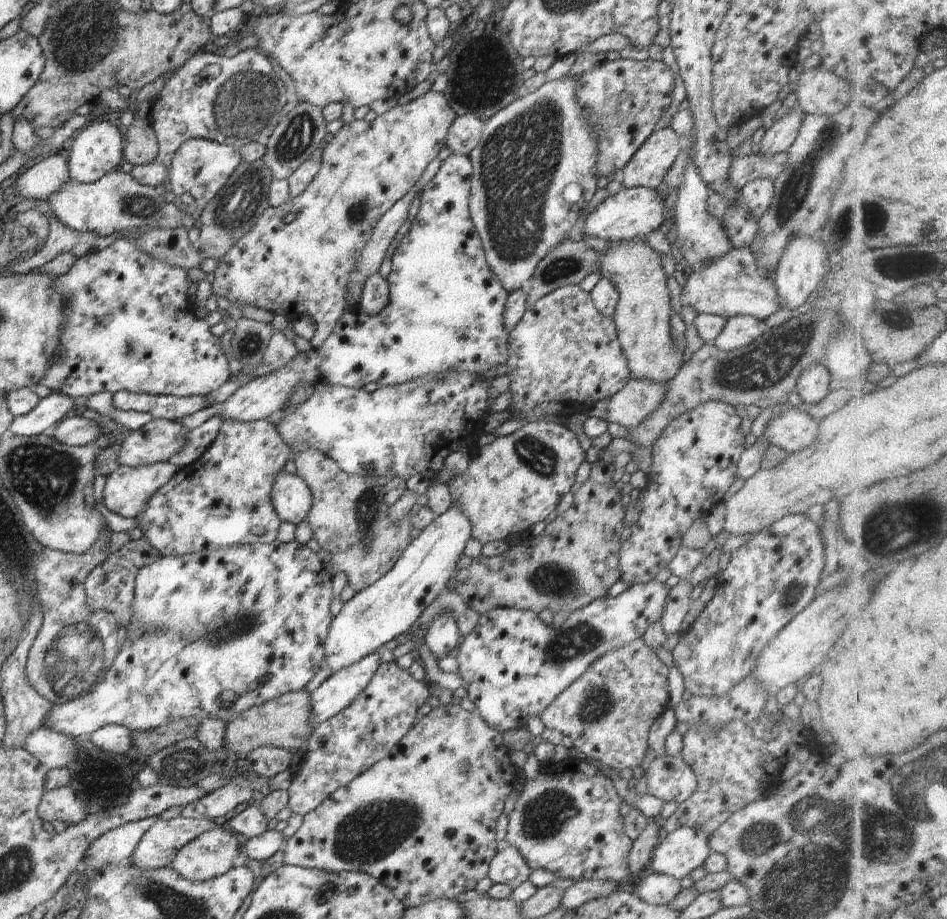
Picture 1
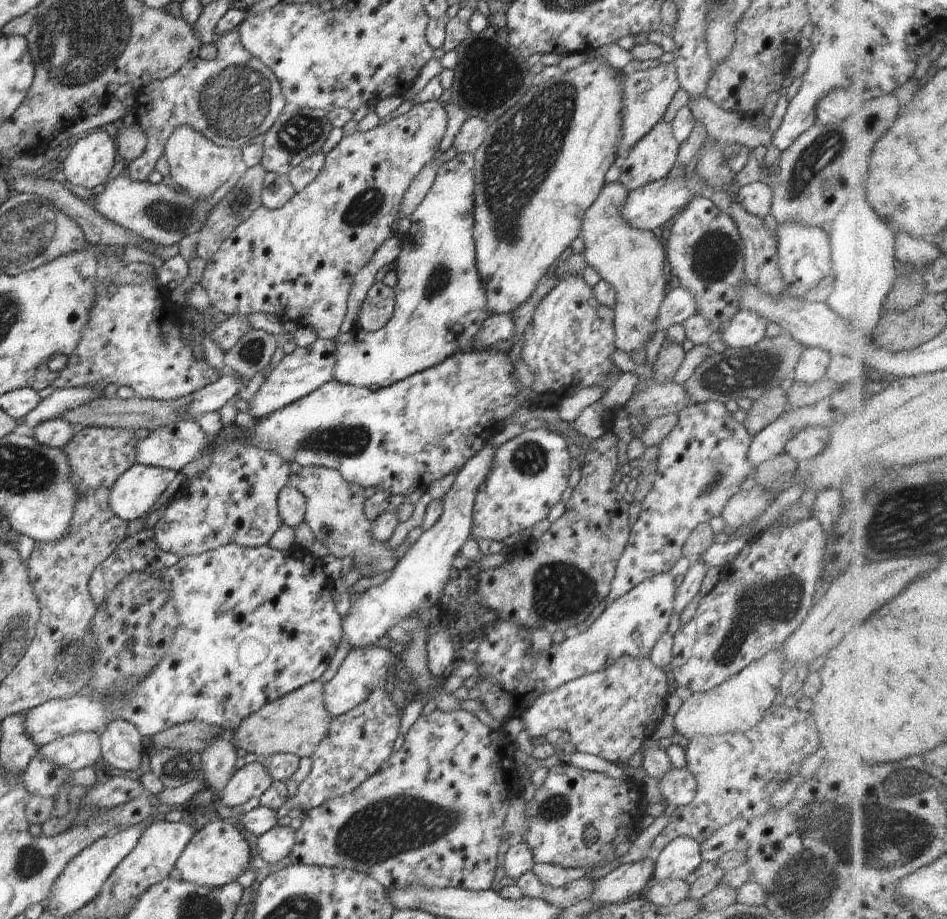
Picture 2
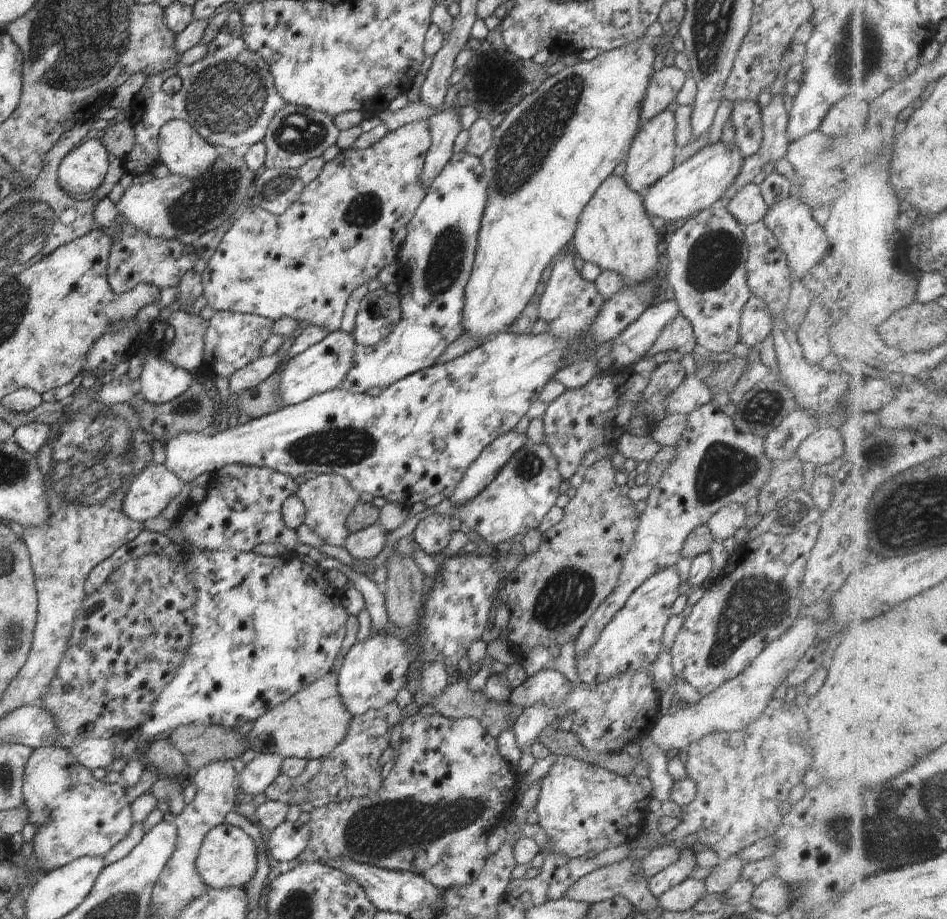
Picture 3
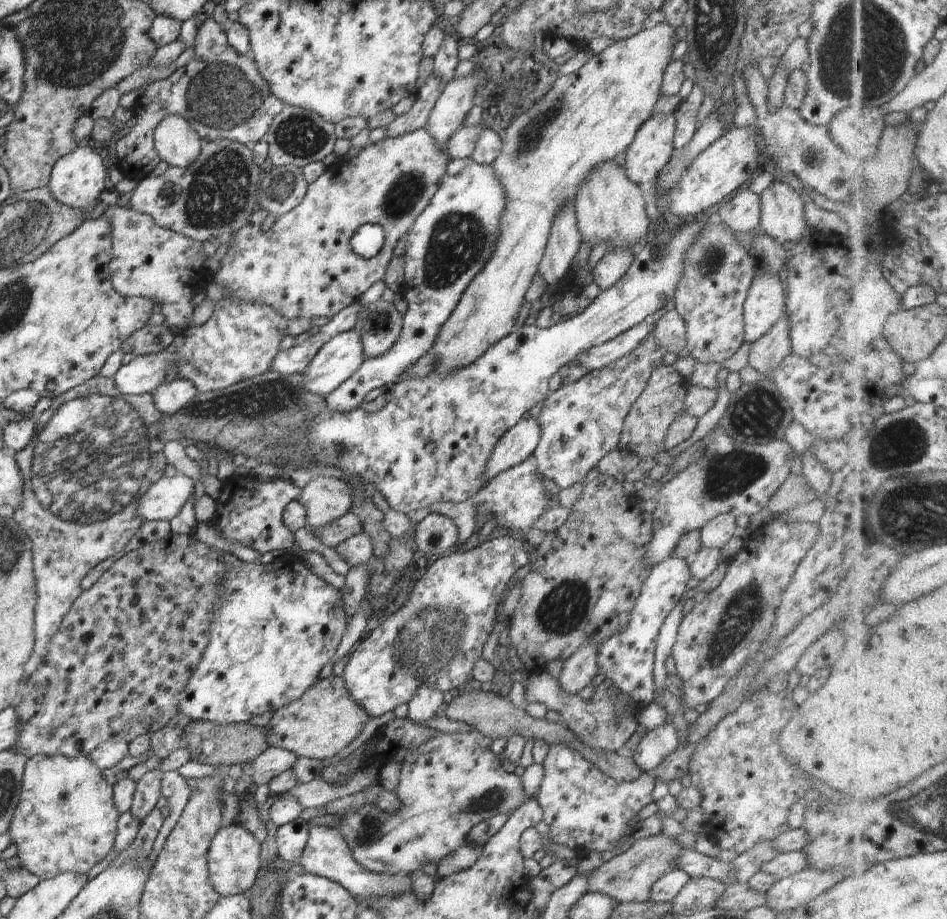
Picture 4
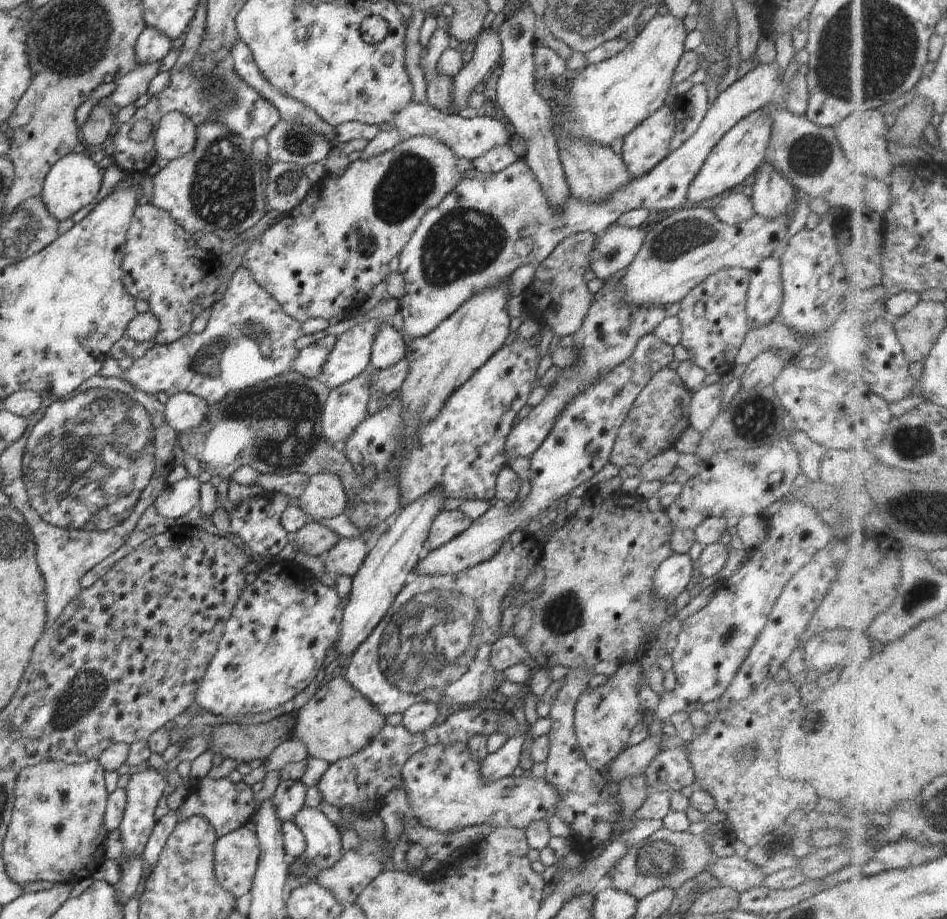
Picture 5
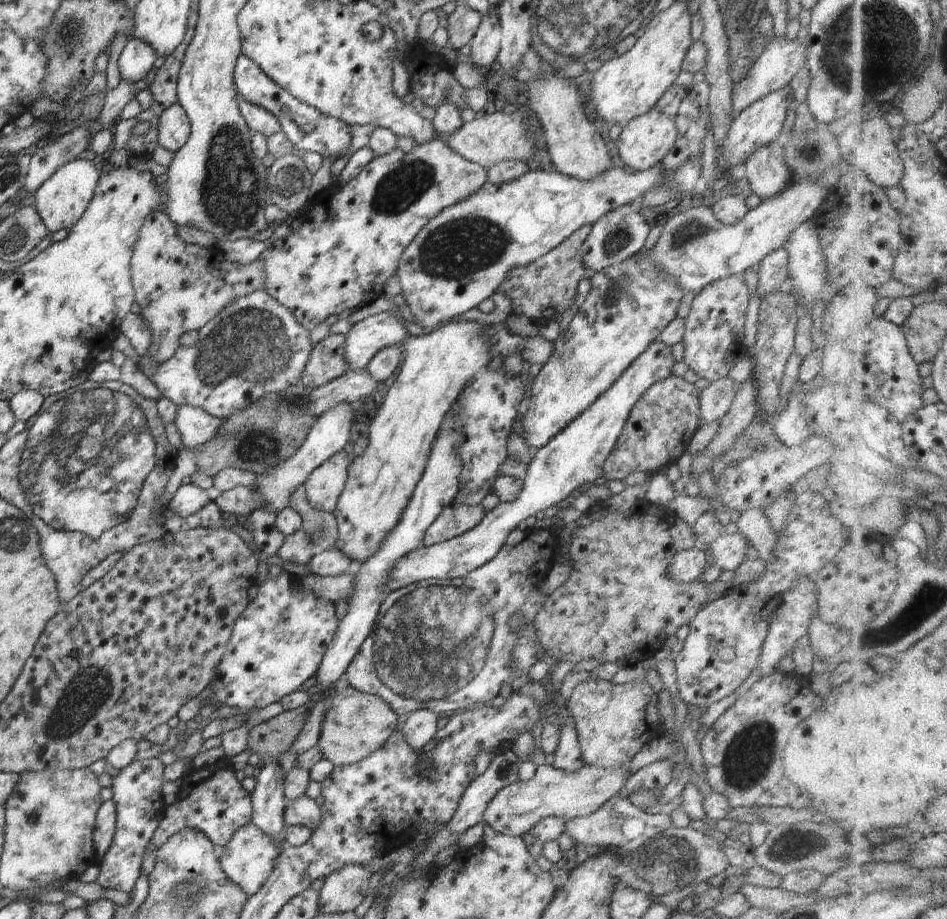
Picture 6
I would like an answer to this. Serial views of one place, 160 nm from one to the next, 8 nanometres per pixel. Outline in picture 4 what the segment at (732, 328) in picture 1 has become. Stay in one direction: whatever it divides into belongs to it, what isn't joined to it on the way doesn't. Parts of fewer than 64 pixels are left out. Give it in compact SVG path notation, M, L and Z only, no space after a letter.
M755 275L743 304L744 340L753 343L764 336L780 320L784 308L780 275Z

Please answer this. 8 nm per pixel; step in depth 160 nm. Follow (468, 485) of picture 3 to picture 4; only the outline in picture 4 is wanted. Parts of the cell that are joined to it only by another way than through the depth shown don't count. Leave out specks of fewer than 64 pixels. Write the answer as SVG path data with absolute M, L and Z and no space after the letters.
M520 419L510 430L507 430L497 445L491 457L487 460L487 482L502 471L508 470L524 462L538 446L541 439L541 426L537 419Z

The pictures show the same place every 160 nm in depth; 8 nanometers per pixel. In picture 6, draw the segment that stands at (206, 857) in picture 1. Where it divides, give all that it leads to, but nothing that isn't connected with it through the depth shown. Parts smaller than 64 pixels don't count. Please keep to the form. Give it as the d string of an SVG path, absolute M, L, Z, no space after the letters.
M246 824L238 828L224 849L218 850L218 860L220 868L229 880L234 882L246 895L254 895L268 880L274 866L276 858L281 854L282 849L276 846L276 842L262 833L254 824Z

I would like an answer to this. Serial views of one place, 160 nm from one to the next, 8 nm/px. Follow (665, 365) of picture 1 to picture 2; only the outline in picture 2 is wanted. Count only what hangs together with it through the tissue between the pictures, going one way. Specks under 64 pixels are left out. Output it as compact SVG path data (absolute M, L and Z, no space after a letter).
M619 181L606 183L582 219L583 257L616 291L614 311L615 348L626 354L645 348L654 335L653 322L667 293L664 277L665 249L654 233L633 227L622 214L628 191Z

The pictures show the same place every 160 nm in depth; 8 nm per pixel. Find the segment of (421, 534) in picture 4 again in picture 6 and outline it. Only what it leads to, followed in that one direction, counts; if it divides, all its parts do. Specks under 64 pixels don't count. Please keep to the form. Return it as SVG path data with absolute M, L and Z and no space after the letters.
M453 503L440 512L440 516L426 530L424 547L442 543L473 530L487 514L478 506Z

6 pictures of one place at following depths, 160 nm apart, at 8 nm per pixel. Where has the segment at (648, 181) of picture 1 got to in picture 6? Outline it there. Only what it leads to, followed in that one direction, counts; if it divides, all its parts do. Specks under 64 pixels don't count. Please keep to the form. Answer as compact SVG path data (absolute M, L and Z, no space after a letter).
M673 85L670 90L652 106L650 112L642 114L642 116L638 116L638 118L632 118L628 124L623 126L622 134L618 136L615 144L616 148L618 148L620 158L624 161L629 170L646 171L661 164L667 157L670 148L672 148L674 142L676 142L677 130L675 119L685 93L684 88Z

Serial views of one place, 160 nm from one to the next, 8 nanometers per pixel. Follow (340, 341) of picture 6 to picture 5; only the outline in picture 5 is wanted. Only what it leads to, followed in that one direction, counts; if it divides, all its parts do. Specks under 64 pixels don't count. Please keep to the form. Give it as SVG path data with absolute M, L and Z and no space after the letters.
M329 335L300 350L291 370L306 376L306 378L318 378L324 362L326 362L326 358L332 352L336 342L337 337Z

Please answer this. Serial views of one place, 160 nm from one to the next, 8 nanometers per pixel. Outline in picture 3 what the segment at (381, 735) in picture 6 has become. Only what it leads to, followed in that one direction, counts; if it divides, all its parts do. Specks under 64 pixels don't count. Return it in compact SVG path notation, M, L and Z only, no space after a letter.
M330 672L258 717L247 741L249 748L257 754L272 753L279 754L282 758L296 757L310 761L328 756L346 738L353 718L342 704L337 689L337 674Z

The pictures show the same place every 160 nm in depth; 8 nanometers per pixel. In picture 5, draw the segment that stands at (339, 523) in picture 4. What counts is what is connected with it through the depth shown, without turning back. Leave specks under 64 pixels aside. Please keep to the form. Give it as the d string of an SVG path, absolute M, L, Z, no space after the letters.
M312 521L291 536L296 550L318 557L330 552L340 538L331 528Z

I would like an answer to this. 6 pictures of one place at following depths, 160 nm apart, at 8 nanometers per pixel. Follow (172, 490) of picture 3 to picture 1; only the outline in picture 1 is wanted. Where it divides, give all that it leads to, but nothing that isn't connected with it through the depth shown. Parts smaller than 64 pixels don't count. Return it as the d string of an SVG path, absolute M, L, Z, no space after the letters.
M168 461L154 463L141 467L120 465L113 473L109 474L103 490L103 500L106 508L126 518L137 518L145 510L150 497L162 488L181 468Z

